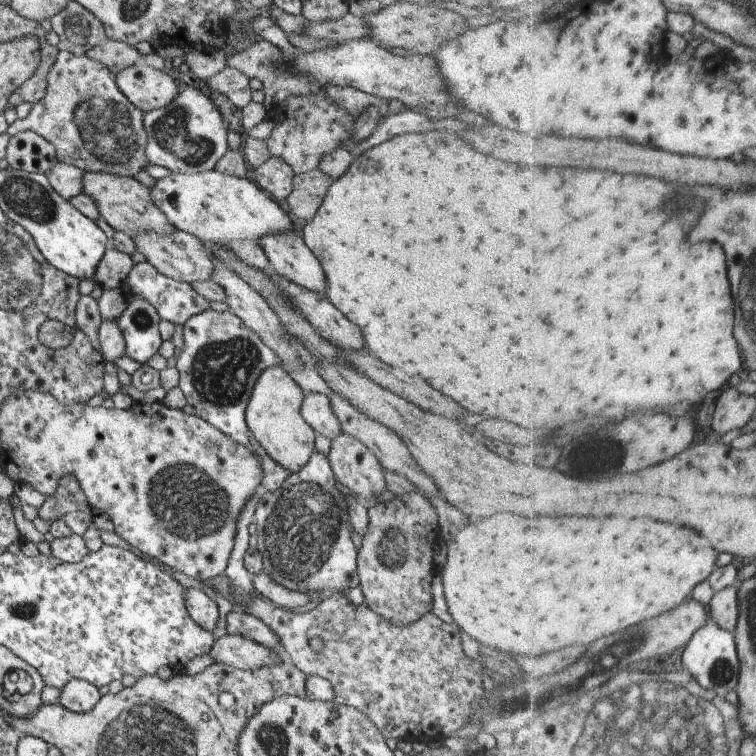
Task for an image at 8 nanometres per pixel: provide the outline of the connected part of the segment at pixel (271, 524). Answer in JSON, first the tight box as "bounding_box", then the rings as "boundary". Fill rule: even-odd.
{"bounding_box":[253,450,357,596],"boundary":[[[314,450],[308,461],[297,472],[291,472],[276,491],[260,492],[253,516],[255,536],[259,536],[256,549],[262,556],[261,572],[269,573],[277,584],[304,593],[319,592],[320,596],[324,591],[357,586],[356,550],[351,543],[352,526],[346,507],[347,498],[335,489],[335,480],[326,456]]]}

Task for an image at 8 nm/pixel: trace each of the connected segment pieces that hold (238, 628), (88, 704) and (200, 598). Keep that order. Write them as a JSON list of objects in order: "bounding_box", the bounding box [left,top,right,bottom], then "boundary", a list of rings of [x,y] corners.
[{"bounding_box":[226,609,282,653],"boundary":[[[233,609],[226,614],[227,635],[239,635],[269,647],[278,653],[282,650],[273,631],[257,617]]]},{"bounding_box":[58,679,99,713],"boundary":[[[71,679],[60,690],[58,704],[74,713],[91,710],[99,700],[98,688],[83,679]]]},{"bounding_box":[184,587,219,631],"boundary":[[[189,587],[184,590],[184,607],[193,623],[208,631],[215,627],[219,618],[217,605],[200,589]]]}]

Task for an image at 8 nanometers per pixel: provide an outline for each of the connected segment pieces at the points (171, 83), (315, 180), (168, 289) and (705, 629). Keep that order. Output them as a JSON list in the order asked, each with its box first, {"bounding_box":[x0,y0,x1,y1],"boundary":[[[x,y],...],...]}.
[{"bounding_box":[114,61,178,114],"boundary":[[[142,61],[114,73],[114,81],[119,92],[143,114],[166,107],[178,93],[173,73],[155,70]]]},{"bounding_box":[284,168,330,222],"boundary":[[[317,168],[294,174],[292,189],[285,198],[284,208],[297,220],[309,222],[321,204],[330,183],[330,176],[323,174]]]},{"bounding_box":[123,262,209,326],"boundary":[[[147,262],[132,264],[126,280],[123,284],[123,289],[127,295],[139,295],[143,297],[163,320],[171,322],[173,326],[183,326],[187,319],[193,315],[209,309],[209,301],[205,300],[195,289],[187,283],[177,282],[169,277],[163,276],[155,270],[154,266]]]},{"bounding_box":[682,614,742,697],"boundary":[[[712,614],[687,643],[682,652],[684,668],[695,676],[699,684],[707,690],[714,690],[720,697],[727,696],[731,690],[737,690],[741,676],[742,662],[738,655],[738,641],[735,633],[721,628]]]}]

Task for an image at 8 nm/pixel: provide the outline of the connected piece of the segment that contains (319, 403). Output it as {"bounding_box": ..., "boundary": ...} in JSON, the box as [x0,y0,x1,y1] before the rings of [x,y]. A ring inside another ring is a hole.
{"bounding_box":[300,390,341,440],"boundary":[[[325,390],[319,393],[307,393],[302,398],[300,415],[313,432],[333,440],[341,434],[340,424],[333,414]]]}

